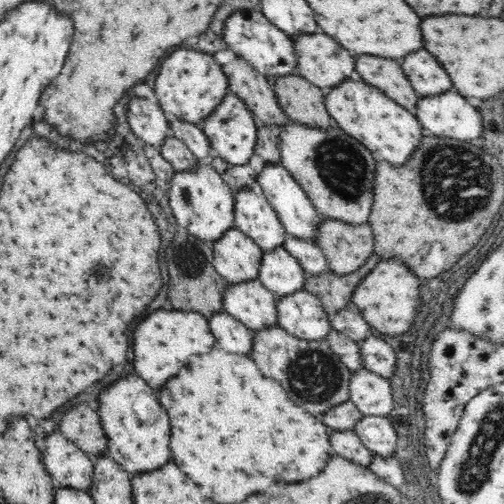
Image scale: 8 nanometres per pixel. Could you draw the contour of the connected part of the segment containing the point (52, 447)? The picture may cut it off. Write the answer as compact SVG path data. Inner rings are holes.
M58 430L44 438L42 462L46 464L46 471L58 486L87 490L93 483L93 458Z

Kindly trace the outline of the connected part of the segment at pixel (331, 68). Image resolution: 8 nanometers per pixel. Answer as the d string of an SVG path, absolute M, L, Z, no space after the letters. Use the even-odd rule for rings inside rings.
M291 35L297 57L295 74L318 88L332 88L341 81L355 77L354 58L330 36Z

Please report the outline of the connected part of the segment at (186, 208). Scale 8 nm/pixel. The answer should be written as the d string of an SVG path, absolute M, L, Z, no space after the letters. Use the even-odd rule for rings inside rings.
M198 161L192 170L174 171L168 183L166 197L178 226L209 243L234 227L234 190L212 165L201 165Z

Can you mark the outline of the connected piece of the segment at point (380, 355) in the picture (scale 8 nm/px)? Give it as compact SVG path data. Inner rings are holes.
M373 335L366 336L359 347L362 368L388 379L396 366L394 348Z

